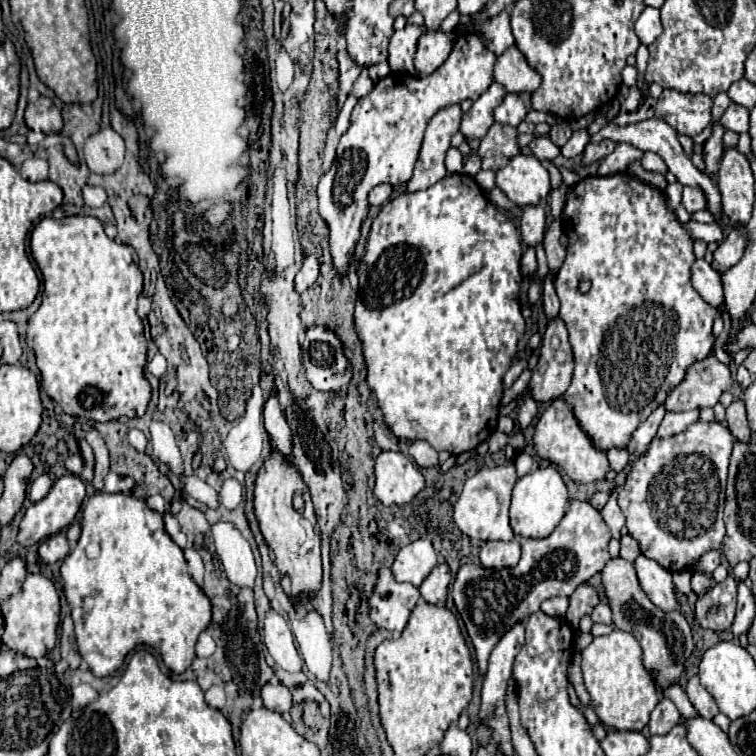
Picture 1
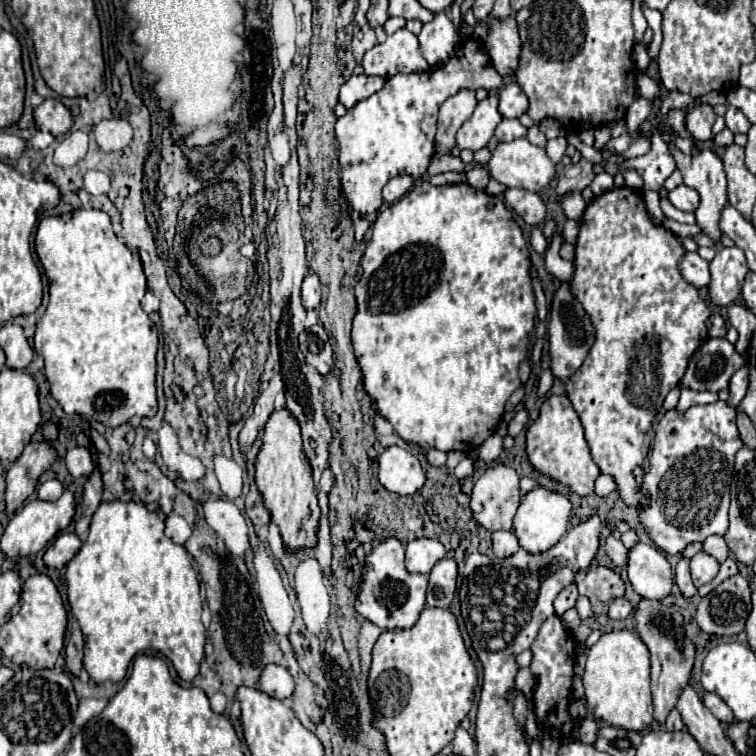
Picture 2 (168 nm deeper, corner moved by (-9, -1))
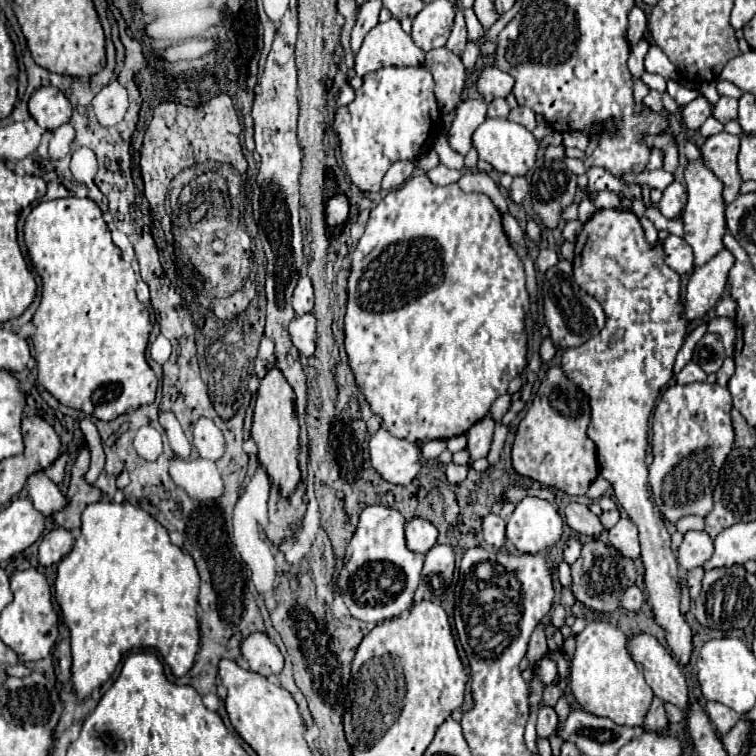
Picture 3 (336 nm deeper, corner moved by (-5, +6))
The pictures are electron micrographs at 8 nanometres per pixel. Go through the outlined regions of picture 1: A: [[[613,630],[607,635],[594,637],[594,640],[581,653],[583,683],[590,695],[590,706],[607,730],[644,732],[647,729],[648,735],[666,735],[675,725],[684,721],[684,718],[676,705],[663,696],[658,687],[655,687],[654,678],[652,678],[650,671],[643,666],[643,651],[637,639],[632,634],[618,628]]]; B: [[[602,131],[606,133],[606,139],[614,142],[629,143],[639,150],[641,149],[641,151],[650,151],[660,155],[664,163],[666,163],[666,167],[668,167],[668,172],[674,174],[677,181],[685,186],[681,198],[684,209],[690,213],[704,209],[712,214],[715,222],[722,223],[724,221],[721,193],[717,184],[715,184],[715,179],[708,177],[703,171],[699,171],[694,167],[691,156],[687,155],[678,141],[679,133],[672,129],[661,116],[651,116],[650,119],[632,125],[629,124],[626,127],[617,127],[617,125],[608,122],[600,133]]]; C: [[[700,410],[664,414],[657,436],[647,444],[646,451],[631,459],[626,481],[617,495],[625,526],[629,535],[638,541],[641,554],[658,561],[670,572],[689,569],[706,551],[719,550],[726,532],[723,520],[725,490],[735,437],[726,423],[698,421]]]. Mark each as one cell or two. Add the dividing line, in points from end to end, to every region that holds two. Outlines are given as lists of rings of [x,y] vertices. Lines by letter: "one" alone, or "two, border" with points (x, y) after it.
A: two, border (662, 695), (649, 714), (647, 728)
B: two, border (685, 186), (694, 186), (701, 192), (705, 199), (705, 209)
C: two, border (697, 421), (691, 422), (682, 430), (667, 437), (656, 436)

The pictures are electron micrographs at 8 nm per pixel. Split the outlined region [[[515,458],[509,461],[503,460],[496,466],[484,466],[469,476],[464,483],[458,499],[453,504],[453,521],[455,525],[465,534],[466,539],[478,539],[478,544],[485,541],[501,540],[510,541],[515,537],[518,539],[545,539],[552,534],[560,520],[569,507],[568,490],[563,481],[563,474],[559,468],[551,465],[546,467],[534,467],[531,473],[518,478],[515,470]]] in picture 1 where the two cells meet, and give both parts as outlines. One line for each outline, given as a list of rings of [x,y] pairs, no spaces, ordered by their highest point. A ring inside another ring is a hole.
[[[516,455],[509,461],[503,460],[492,467],[482,465],[475,475],[467,478],[458,499],[453,504],[453,521],[465,534],[466,539],[469,540],[469,537],[478,539],[478,544],[491,540],[510,541],[515,539],[509,522],[512,490],[518,481],[514,465],[515,458]]]
[[[551,465],[534,467],[531,473],[518,478],[512,490],[509,522],[518,539],[545,539],[552,534],[569,507],[568,490],[559,468]]]

